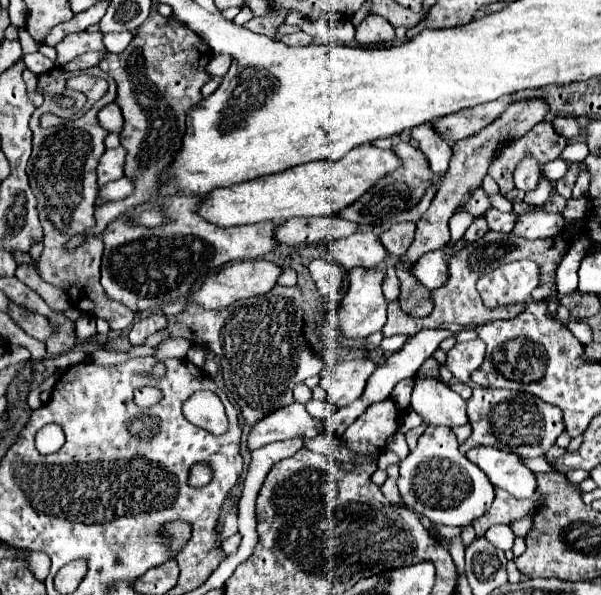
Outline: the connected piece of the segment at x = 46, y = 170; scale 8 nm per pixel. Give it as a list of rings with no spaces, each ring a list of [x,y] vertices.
[[[110,79],[110,89],[106,91],[106,95],[98,103],[94,103],[92,109],[82,115],[82,119],[64,121],[58,127],[42,129],[38,121],[44,113],[48,113],[48,105],[52,105],[52,101],[46,99],[30,119],[30,129],[34,133],[34,149],[26,173],[30,177],[30,187],[38,199],[40,223],[44,229],[44,241],[42,241],[44,253],[36,263],[40,277],[46,283],[60,285],[62,289],[66,289],[70,299],[74,299],[72,305],[76,309],[106,319],[114,331],[126,331],[134,323],[132,309],[120,305],[118,301],[112,301],[100,285],[100,259],[104,249],[102,239],[88,237],[86,243],[82,243],[74,253],[64,251],[64,243],[72,235],[90,229],[94,225],[94,197],[98,193],[96,165],[104,155],[104,139],[108,137],[108,131],[98,125],[96,113],[114,99],[116,99],[116,81]]]

